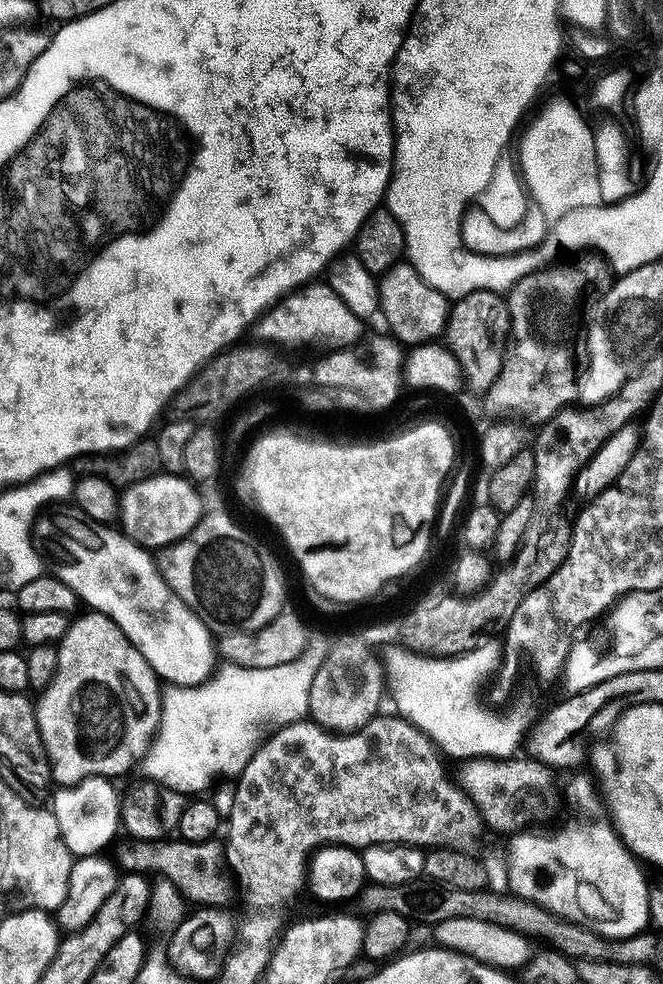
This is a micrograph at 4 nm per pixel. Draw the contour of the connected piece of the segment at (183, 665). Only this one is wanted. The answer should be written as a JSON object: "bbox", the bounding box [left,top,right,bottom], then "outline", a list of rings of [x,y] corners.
{"bbox":[129,611,218,686],"outline":[[[194,611],[192,628],[148,628],[148,636],[132,636],[129,641],[141,652],[159,679],[172,686],[202,684],[212,677],[218,664],[218,648],[213,633]]]}

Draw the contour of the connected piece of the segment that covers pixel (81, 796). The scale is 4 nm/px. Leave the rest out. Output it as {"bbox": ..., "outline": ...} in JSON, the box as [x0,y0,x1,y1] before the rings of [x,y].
{"bbox":[50,776,119,857],"outline":[[[90,776],[72,786],[57,787],[50,809],[59,824],[61,836],[73,857],[99,855],[119,831],[119,795],[107,777]]]}

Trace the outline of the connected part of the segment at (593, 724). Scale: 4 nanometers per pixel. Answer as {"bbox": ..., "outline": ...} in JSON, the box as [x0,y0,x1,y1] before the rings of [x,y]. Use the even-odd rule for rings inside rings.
{"bbox":[531,672,641,770],"outline":[[[627,672],[614,678],[606,678],[606,682],[598,682],[581,692],[565,695],[566,698],[561,704],[550,709],[548,713],[547,711],[543,713],[537,728],[531,733],[531,759],[540,761],[552,770],[562,768],[566,764],[580,764],[583,760],[585,762],[586,753],[593,743],[592,735],[605,727],[604,732],[628,708],[641,702],[640,680],[641,673]]]}

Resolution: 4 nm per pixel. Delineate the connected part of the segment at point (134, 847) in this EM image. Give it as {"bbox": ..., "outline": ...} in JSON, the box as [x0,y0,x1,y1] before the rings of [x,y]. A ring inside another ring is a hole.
{"bbox":[121,838,230,908],"outline":[[[178,838],[167,840],[141,840],[129,843],[121,867],[150,872],[177,887],[182,896],[195,905],[209,908],[222,908],[230,895],[228,876],[224,862],[224,847],[221,841],[210,839],[204,843],[190,843]]]}

